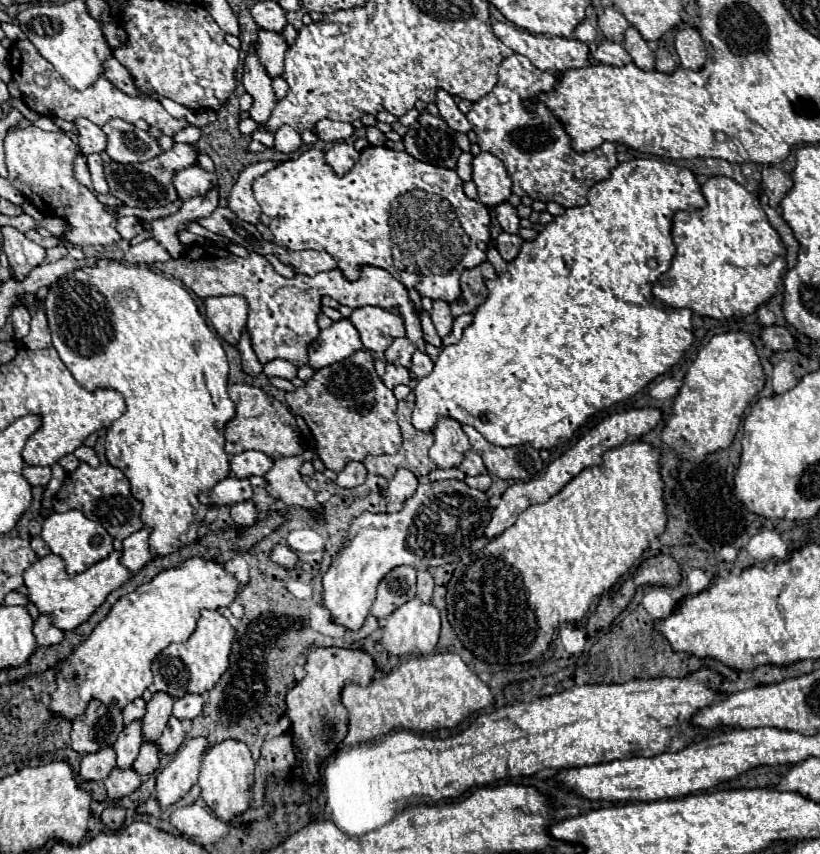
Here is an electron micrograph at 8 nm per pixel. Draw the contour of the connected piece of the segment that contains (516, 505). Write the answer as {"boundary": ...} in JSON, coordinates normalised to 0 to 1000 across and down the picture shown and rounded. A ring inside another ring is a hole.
{"boundary":[[[771,479],[763,484],[751,484],[739,488],[732,498],[727,498],[717,509],[712,509],[698,526],[693,526],[685,535],[680,535],[678,540],[671,542],[671,547],[654,561],[646,563],[637,563],[637,566],[627,566],[622,568],[615,577],[612,577],[612,587],[600,596],[600,608],[595,610],[593,619],[590,619],[590,631],[598,633],[602,629],[607,629],[615,619],[620,619],[629,605],[646,591],[651,589],[663,589],[668,587],[673,580],[678,580],[698,559],[702,559],[710,549],[715,547],[729,547],[734,542],[734,530],[759,521],[761,516],[771,514],[771,512],[780,512],[785,507],[790,507],[793,502],[800,500],[800,495],[805,493],[805,481],[802,479]]]}

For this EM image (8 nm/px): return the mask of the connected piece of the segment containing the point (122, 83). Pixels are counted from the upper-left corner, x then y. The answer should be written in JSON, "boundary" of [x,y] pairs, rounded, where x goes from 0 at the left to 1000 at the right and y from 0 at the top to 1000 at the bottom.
{"boundary":[[[139,67],[127,74],[127,83],[129,83],[127,88],[129,88],[149,109],[154,109],[154,111],[159,111],[159,114],[166,111],[166,102],[163,102],[163,97],[161,97],[159,85],[156,85]]]}

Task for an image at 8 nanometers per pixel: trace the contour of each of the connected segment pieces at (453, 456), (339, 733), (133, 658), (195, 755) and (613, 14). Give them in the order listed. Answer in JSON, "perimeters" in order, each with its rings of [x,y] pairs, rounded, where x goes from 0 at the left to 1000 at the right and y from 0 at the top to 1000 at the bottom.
{"perimeters":[[[[539,488],[529,502],[529,521],[524,523],[524,540],[534,549],[559,547],[566,537],[566,530],[573,526],[573,516],[563,505],[563,498],[549,488]]],[[[385,758],[378,762],[371,779],[373,793],[361,800],[359,807],[349,814],[349,837],[354,840],[354,858],[359,858],[359,875],[368,884],[366,898],[373,917],[388,915],[390,896],[407,884],[422,858],[424,858],[424,833],[415,821],[415,811],[422,802],[437,800],[441,804],[451,802],[454,790],[459,788],[456,774],[444,762],[412,760],[412,758]]],[[[239,652],[193,671],[185,680],[146,699],[110,746],[71,776],[68,809],[61,814],[61,835],[90,844],[105,833],[112,819],[127,826],[141,823],[151,830],[185,800],[185,772],[207,753],[227,751],[237,741],[246,713],[278,711],[290,690],[290,680],[273,669],[273,662]]],[[[239,863],[224,870],[212,891],[195,903],[190,910],[190,936],[195,947],[202,947],[205,943],[212,943],[220,938],[234,919],[241,915],[241,903],[244,903],[244,886],[251,879],[251,865]]],[[[744,8],[729,18],[729,32],[741,48],[761,50],[761,36],[768,32],[768,27],[761,22],[761,18],[754,11]]]]}

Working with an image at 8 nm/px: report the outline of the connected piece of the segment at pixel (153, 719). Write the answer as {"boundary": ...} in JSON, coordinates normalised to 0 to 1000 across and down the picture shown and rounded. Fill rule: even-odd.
{"boundary":[[[188,811],[178,823],[178,835],[173,840],[173,863],[176,868],[190,870],[210,837],[212,819],[205,811]]]}

